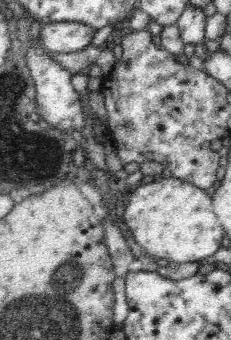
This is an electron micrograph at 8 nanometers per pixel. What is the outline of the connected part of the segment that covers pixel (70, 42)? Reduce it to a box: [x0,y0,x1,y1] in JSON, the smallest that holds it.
[40,21,95,53]

